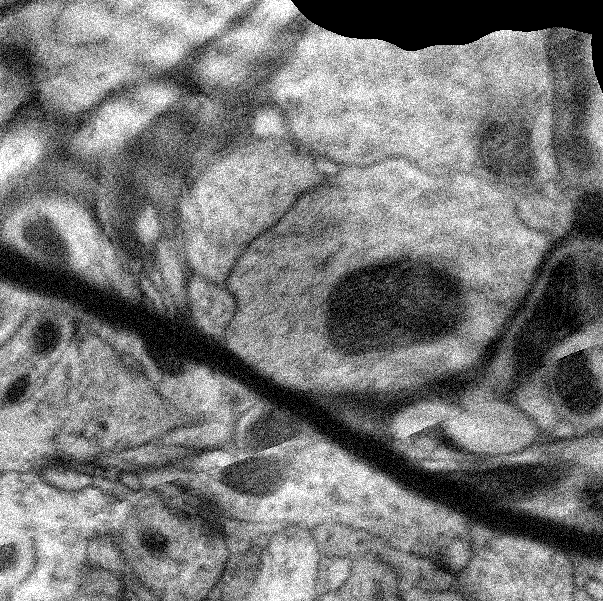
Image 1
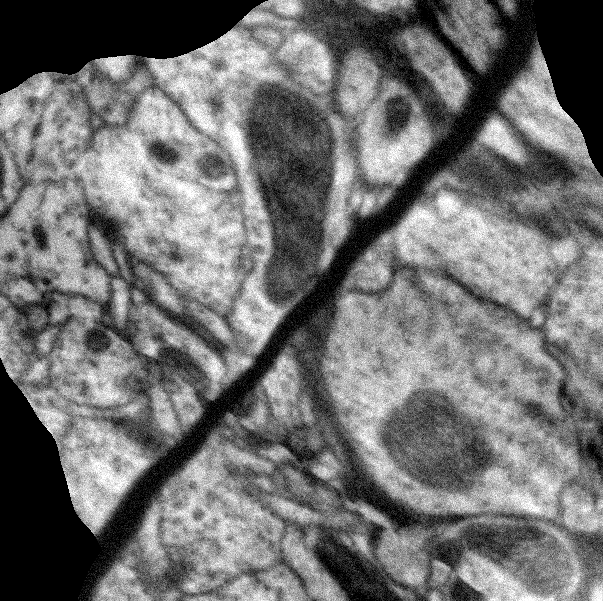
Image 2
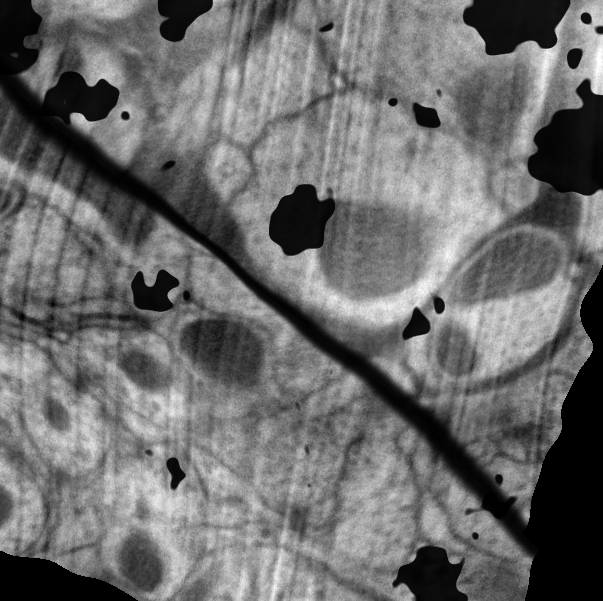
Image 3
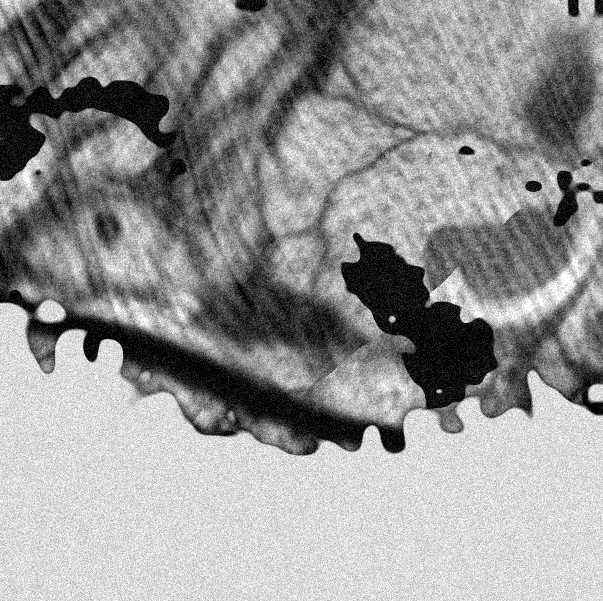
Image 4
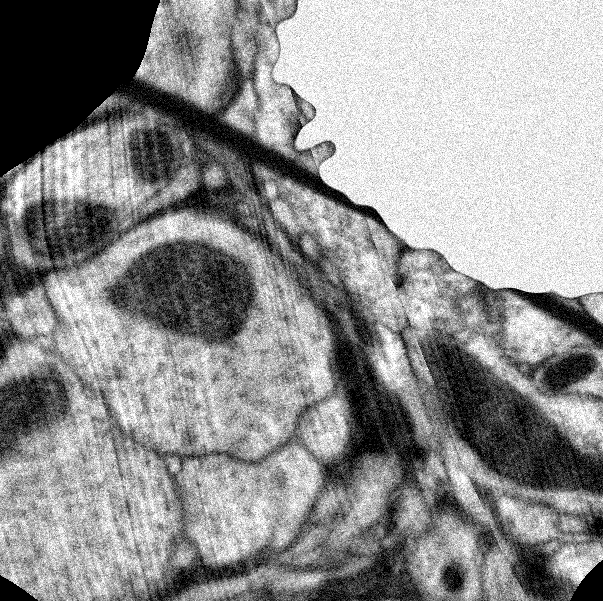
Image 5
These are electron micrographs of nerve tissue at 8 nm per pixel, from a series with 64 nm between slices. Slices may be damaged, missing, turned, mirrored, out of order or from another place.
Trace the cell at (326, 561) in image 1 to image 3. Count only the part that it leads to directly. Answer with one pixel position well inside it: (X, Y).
(229, 514)

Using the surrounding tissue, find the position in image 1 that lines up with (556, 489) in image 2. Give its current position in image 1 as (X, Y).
(520, 223)

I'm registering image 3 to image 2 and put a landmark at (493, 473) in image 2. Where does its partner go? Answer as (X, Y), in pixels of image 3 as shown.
(425, 236)

